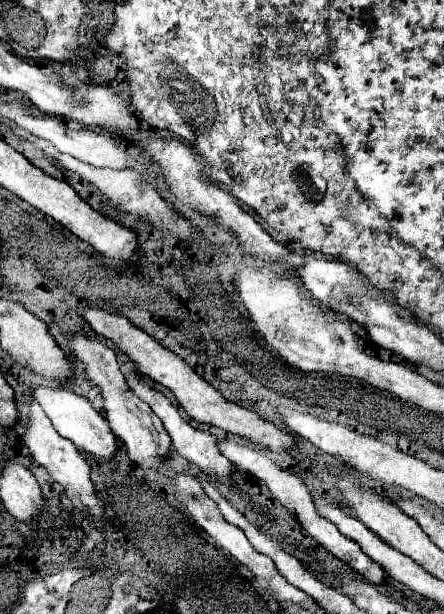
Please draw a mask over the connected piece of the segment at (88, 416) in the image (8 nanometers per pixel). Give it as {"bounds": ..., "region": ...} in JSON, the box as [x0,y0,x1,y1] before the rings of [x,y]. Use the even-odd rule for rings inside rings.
{"bounds":[34,388,118,462],"region":[[[34,388],[34,398],[38,400],[38,404],[42,406],[42,410],[46,412],[46,416],[50,418],[52,426],[56,428],[56,432],[68,440],[72,440],[74,444],[78,444],[78,448],[82,452],[92,454],[94,458],[106,460],[110,462],[116,452],[118,452],[118,440],[116,436],[110,432],[110,426],[106,424],[106,418],[100,416],[92,404],[88,402],[88,398],[74,394],[72,390],[66,388]]]}

